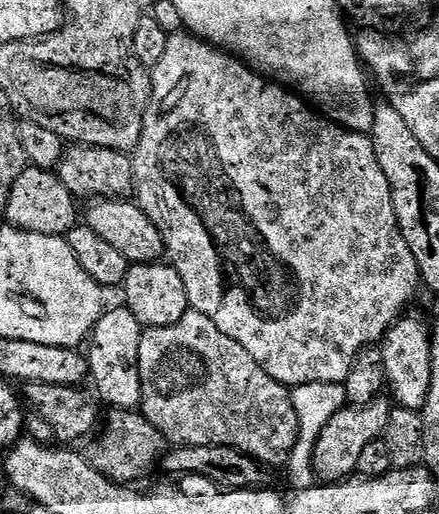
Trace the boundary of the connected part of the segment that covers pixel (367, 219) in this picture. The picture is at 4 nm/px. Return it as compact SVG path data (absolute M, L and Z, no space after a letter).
M175 31L170 35L164 55L160 57L160 62L156 62L150 77L150 105L142 123L140 142L134 147L132 153L136 203L138 207L148 214L148 218L152 218L152 222L160 230L160 234L166 243L165 255L168 257L172 267L180 274L180 278L184 282L186 297L193 311L204 314L204 318L212 318L212 322L216 322L218 329L224 334L228 334L228 338L240 342L240 346L244 346L244 350L248 350L248 354L252 354L252 358L256 358L256 362L260 362L260 366L264 366L264 370L272 378L276 378L276 382L287 386L343 383L348 378L350 368L362 350L377 345L385 337L386 332L391 326L397 320L402 319L404 313L409 309L406 307L413 302L414 295L417 294L418 288L420 289L420 277L418 267L416 266L416 258L412 258L412 250L408 250L408 242L404 242L404 234L400 234L400 226L396 222L396 210L392 206L392 190L388 186L388 178L384 178L384 170L380 170L380 162L376 162L374 141L365 132L353 132L342 127L341 124L334 123L333 120L323 115L321 111L311 107L299 93L277 82L271 82L265 76L259 76L253 68L246 67L241 60L231 56L229 52L223 52L222 49L214 47L213 44L199 40L197 36L189 31L181 31L178 33Z

